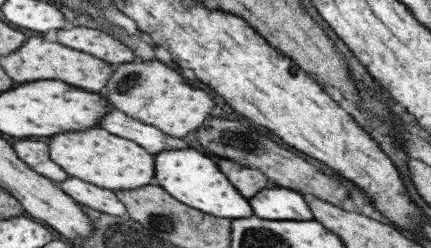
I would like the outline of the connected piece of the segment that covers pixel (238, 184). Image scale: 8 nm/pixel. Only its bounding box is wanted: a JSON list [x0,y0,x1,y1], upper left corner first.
[216,159,268,198]

